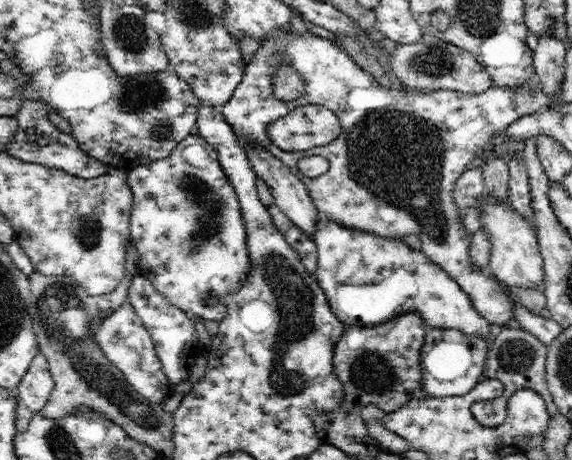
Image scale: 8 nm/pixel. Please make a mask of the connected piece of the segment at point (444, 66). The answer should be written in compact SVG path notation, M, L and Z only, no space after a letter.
M422 31L417 42L396 44L393 49L389 49L388 61L401 83L412 92L449 89L477 94L486 91L493 84L491 75L474 55L453 43L436 38L434 33L426 34Z

